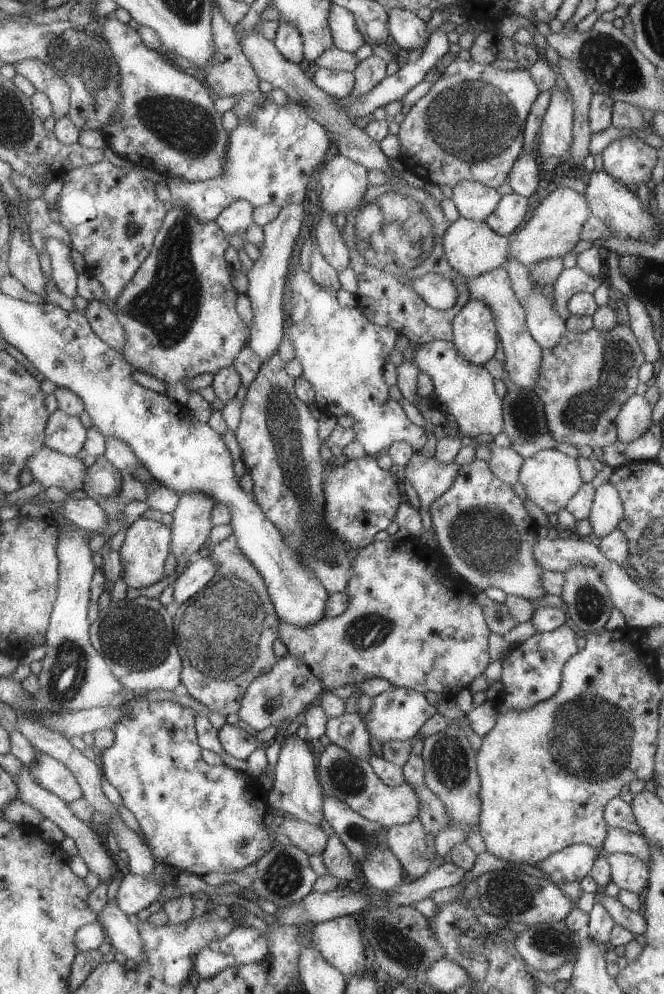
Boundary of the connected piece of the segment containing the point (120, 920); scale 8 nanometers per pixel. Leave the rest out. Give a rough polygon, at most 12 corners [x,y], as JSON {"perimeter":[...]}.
{"perimeter":[[114,900],[96,914],[112,951],[144,961],[137,927]]}

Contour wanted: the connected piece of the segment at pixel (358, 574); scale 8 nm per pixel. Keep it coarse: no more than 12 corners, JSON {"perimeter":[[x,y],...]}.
{"perimeter":[[407,542],[352,555],[345,610],[279,620],[324,689],[454,698],[490,663],[472,588]]}

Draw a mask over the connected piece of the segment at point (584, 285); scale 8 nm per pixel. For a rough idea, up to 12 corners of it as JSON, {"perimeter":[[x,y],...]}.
{"perimeter":[[577,266],[561,270],[550,290],[552,309],[565,320],[568,298],[603,284]]}

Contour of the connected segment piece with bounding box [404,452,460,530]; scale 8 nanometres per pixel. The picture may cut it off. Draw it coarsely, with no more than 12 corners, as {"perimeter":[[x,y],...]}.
{"perimeter":[[415,453],[404,467],[414,488],[422,525],[432,530],[428,512],[459,472]]}

